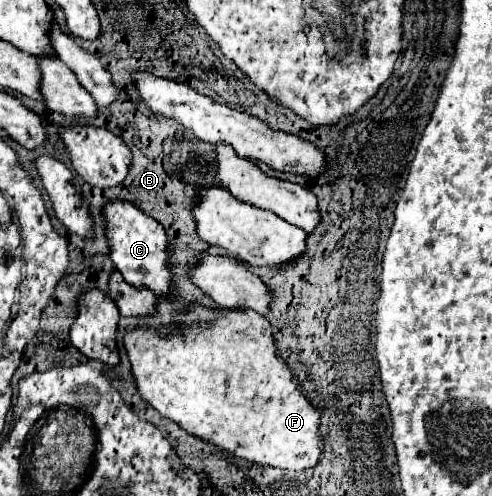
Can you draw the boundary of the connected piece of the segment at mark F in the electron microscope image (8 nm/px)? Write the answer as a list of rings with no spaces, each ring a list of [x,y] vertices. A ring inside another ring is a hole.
[[[189,304],[179,314],[179,324],[167,334],[147,328],[131,330],[125,340],[125,350],[131,362],[141,398],[161,416],[177,422],[185,432],[219,446],[233,456],[249,462],[305,470],[313,468],[321,456],[319,412],[309,404],[301,386],[293,380],[291,370],[277,356],[271,324],[255,310],[215,310],[201,304]]]

